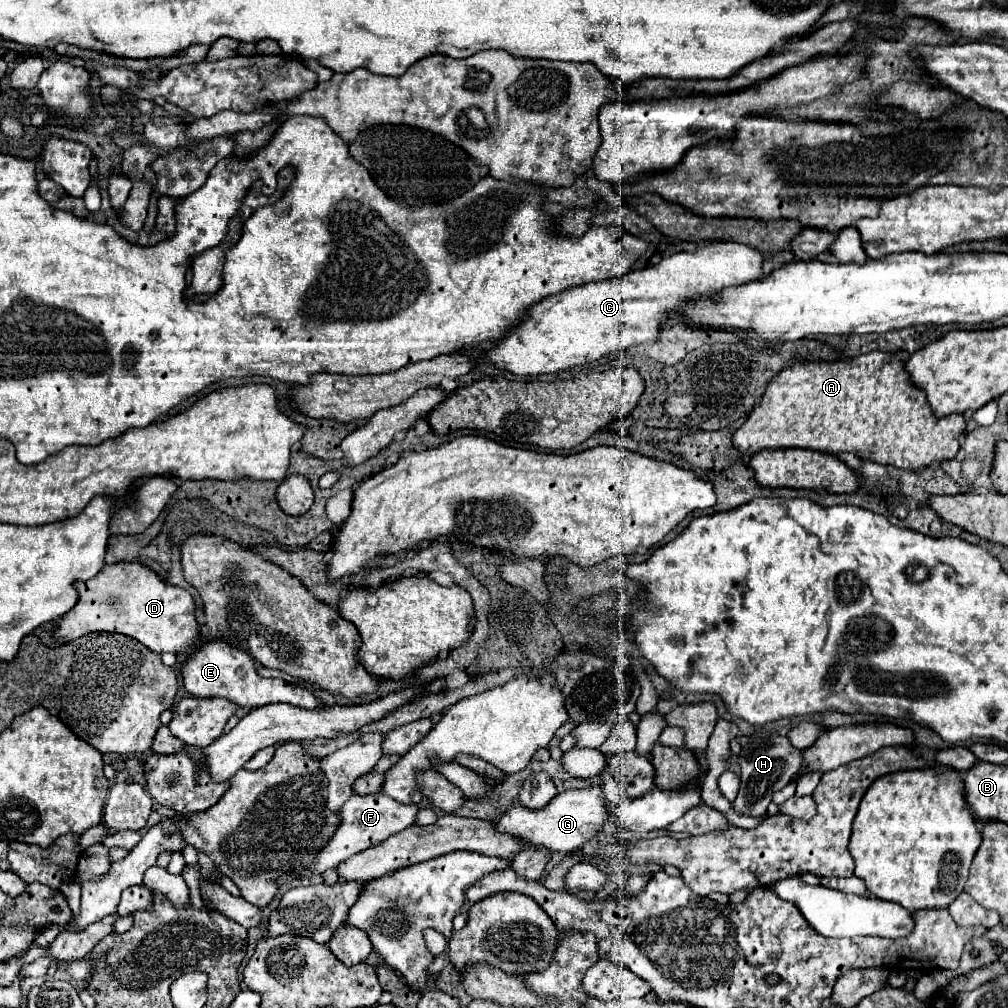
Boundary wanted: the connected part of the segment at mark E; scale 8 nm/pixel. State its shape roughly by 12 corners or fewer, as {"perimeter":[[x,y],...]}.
{"perimeter":[[222,640],[204,644],[184,668],[198,698],[242,710],[320,702],[302,686],[258,676],[254,660]]}

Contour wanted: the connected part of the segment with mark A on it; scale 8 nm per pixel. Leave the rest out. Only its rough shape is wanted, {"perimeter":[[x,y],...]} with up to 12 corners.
{"perimeter":[[898,356],[780,370],[734,432],[916,470],[952,460]]}

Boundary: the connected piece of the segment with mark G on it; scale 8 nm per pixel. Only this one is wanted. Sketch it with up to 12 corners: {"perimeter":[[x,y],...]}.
{"perimeter":[[602,786],[560,792],[540,812],[496,822],[528,844],[568,854],[602,832]]}

